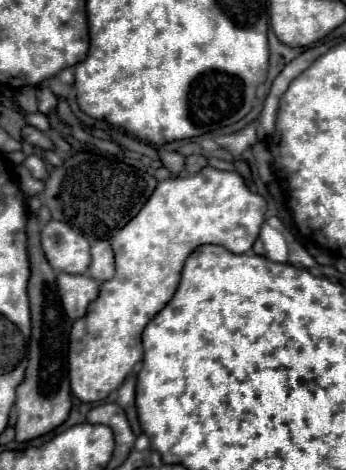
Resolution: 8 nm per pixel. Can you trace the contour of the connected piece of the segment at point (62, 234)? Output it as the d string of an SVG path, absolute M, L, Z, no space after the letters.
M50 220L40 232L42 250L54 270L66 274L84 274L90 266L88 240L68 224Z

